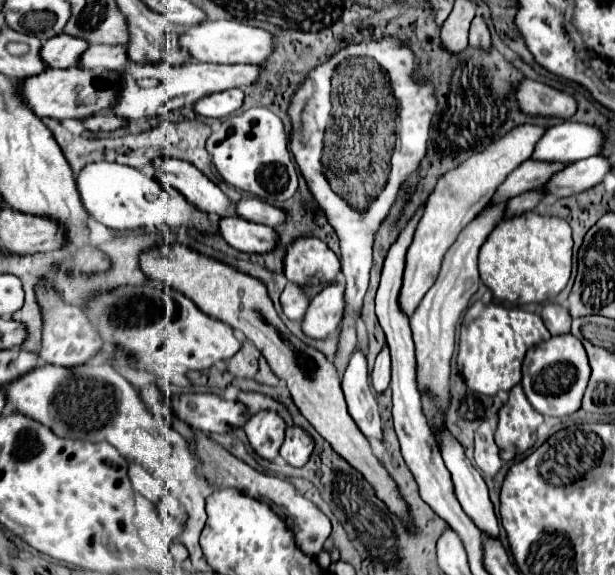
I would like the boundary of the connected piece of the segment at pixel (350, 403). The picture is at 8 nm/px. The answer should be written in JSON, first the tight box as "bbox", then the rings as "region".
{"bbox":[343,352,383,442],"region":[[[355,352],[351,356],[349,366],[343,374],[343,394],[345,394],[349,414],[355,420],[355,424],[359,426],[359,430],[367,438],[381,442],[383,440],[383,432],[381,432],[383,422],[379,418],[377,400],[369,386],[365,354],[361,354],[361,352]]]}

